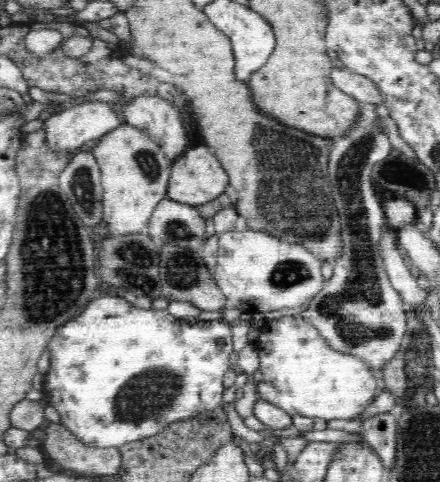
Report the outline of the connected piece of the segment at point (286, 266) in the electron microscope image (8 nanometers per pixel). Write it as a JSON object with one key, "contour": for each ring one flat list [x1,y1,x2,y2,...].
{"contour":[[239,227,219,234,219,250,217,263,214,267,214,279,220,292,228,301,228,306,242,312,258,311,268,313,276,307,300,307,304,301,307,305,315,299,315,295,324,288,324,277,320,271,322,261,310,253,304,246,282,241,262,231,248,231,248,228]]}

